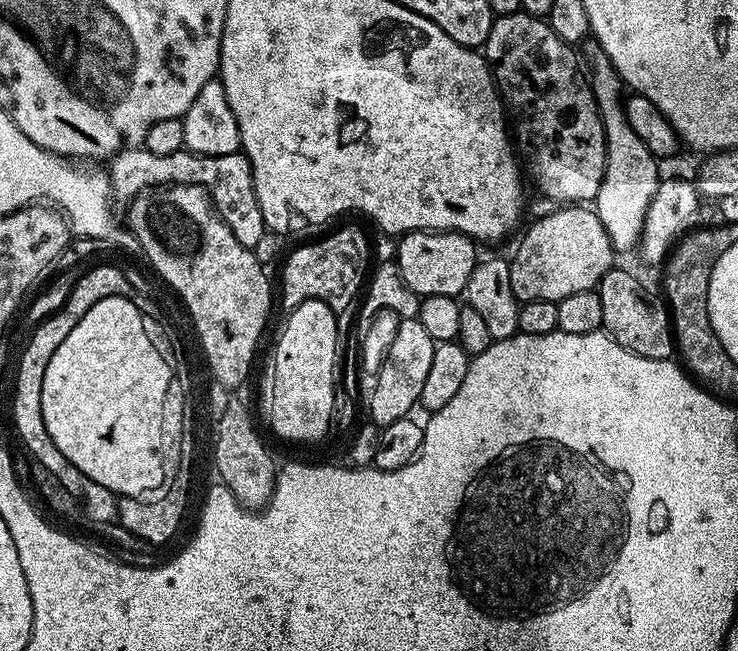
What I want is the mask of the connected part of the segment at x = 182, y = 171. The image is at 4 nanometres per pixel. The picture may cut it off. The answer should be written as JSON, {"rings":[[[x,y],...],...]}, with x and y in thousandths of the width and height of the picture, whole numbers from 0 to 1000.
{"rings":[[[192,224],[172,227],[152,241],[144,258],[144,269],[146,283],[152,287],[153,303],[159,309],[168,307],[167,310],[176,310],[192,295],[229,283],[262,283],[276,289],[293,318],[293,327],[306,347],[312,347],[317,366],[322,366],[328,378],[344,384],[352,367],[360,361],[355,316],[350,316],[350,304],[344,298],[341,257],[331,241],[329,232],[294,240],[270,240],[253,230],[236,237],[203,237],[203,230]]]}

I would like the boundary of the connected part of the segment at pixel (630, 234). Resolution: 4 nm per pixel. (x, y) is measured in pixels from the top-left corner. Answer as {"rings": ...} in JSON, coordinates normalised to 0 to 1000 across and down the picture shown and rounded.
{"rings":[[[802,65],[795,69],[797,98],[802,103],[799,134],[813,186],[818,195],[818,223],[821,224],[821,255],[816,286],[810,292],[805,309],[805,324],[820,349],[833,386],[843,390],[863,379],[867,373],[870,347],[875,335],[875,323],[892,292],[897,266],[890,241],[859,206],[859,194],[854,194],[854,181],[848,181],[846,157],[848,152],[848,131],[840,121],[837,108],[827,95],[827,89],[813,75],[813,69]]]}

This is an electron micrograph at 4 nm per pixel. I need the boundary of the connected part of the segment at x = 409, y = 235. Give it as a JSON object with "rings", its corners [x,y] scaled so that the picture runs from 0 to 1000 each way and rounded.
{"rings":[[[550,356],[541,364],[534,402],[556,445],[576,455],[622,456],[633,444],[637,421],[648,404],[646,376],[623,356]]]}

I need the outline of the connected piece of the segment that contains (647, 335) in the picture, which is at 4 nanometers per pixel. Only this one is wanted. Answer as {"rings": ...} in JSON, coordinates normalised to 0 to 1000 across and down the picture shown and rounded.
{"rings":[[[831,409],[813,430],[810,447],[816,458],[817,508],[831,516],[848,538],[870,550],[904,553],[912,545],[913,498],[905,493],[907,475],[901,462],[894,455],[889,456],[859,419]]]}

